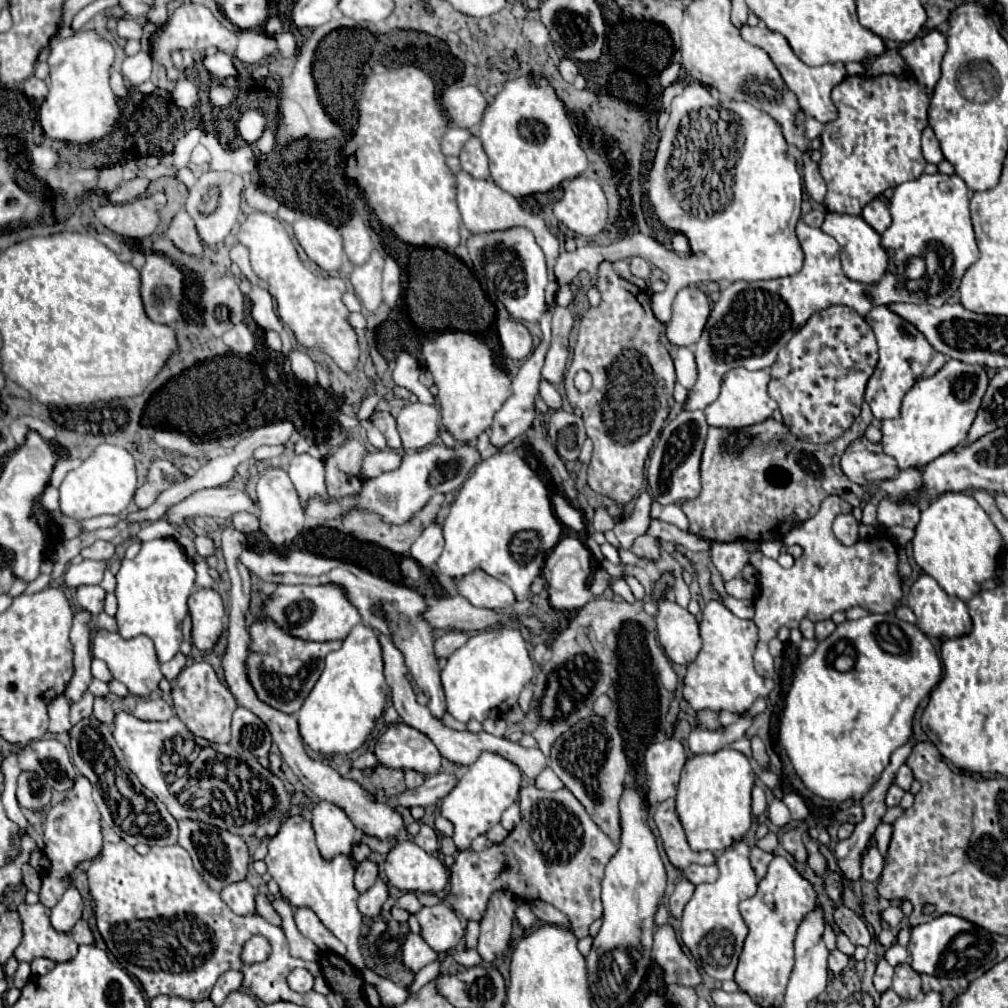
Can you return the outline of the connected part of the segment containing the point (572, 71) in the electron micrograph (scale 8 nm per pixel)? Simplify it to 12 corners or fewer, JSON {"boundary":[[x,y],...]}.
{"boundary":[[562,58],[558,70],[566,82],[574,82],[578,68],[570,58]]}

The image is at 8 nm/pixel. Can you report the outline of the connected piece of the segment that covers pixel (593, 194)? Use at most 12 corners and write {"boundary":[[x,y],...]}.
{"boundary":[[576,176],[552,206],[572,232],[594,236],[608,222],[596,180]]}

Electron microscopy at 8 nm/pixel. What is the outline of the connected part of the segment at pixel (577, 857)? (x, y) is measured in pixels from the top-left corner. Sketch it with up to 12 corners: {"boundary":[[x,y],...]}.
{"boundary":[[568,788],[520,790],[502,844],[456,854],[450,906],[540,898],[578,938],[618,846]]}

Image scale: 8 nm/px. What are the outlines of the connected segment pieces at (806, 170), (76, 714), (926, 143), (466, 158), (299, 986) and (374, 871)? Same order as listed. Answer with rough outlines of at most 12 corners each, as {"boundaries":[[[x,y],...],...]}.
{"boundaries":[[[802,153],[802,174],[806,192],[824,204],[826,184],[818,166]],[[92,692],[70,706],[72,724],[92,716]],[[934,130],[922,132],[922,154],[926,162],[938,164],[944,158]],[[472,134],[460,152],[460,166],[474,178],[488,178],[488,156]],[[306,968],[288,974],[288,986],[296,992],[314,988],[314,976]],[[378,862],[356,866],[356,890],[364,892],[378,878]]]}

